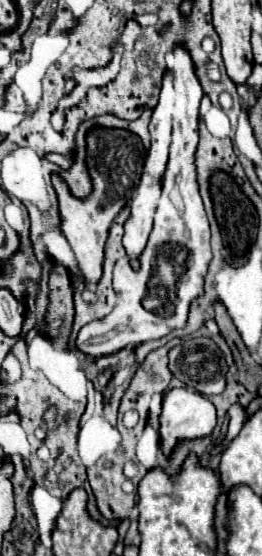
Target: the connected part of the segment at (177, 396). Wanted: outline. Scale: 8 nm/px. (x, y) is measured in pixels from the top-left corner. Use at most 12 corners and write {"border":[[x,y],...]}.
{"border":[[171,388],[157,414],[161,450],[211,436],[217,424],[209,398]]}

